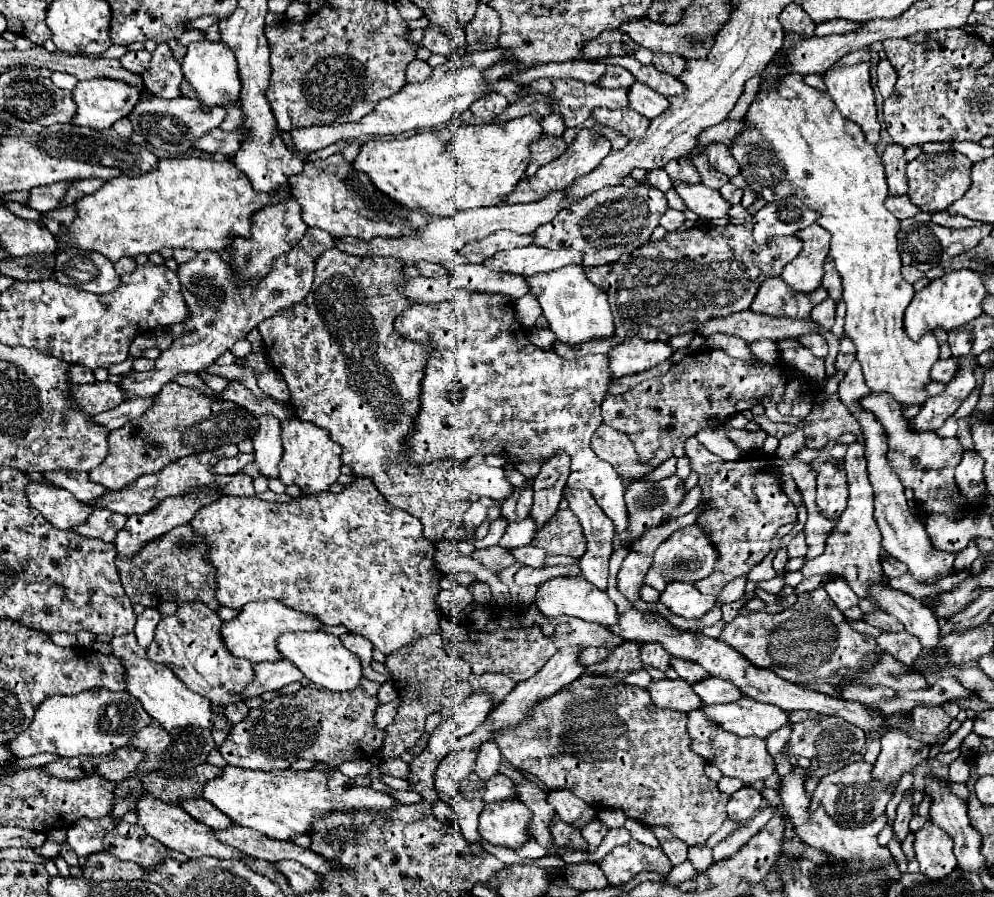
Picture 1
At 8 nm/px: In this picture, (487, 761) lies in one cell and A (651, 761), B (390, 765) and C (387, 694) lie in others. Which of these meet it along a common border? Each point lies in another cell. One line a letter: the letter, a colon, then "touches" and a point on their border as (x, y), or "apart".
A: touches (498, 747)
B: apart
C: apart

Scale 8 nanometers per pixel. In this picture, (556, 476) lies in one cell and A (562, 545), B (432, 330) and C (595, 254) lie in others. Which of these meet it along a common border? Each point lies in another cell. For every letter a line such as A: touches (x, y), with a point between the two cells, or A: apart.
A: touches (549, 519)
B: touches (570, 462)
C: apart

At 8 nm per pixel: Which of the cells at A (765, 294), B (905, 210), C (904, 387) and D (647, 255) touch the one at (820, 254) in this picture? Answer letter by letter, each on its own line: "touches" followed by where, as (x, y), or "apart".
A: touches (797, 289)
B: apart
C: touches (829, 234)
D: touches (797, 253)

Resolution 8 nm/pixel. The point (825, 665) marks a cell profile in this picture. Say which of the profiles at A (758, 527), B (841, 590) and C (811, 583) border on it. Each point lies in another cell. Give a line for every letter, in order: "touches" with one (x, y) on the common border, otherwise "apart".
A: apart
B: touches (831, 599)
C: touches (810, 590)

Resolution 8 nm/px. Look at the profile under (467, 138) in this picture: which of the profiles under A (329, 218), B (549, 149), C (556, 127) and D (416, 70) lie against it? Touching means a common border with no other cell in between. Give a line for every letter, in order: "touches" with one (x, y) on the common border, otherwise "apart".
A: touches (387, 196)
B: touches (529, 153)
C: touches (540, 124)
D: apart

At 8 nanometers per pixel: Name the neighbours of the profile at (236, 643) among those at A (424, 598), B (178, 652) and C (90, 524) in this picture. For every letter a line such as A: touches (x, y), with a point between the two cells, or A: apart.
A: touches (285, 606)
B: touches (231, 652)
C: apart

